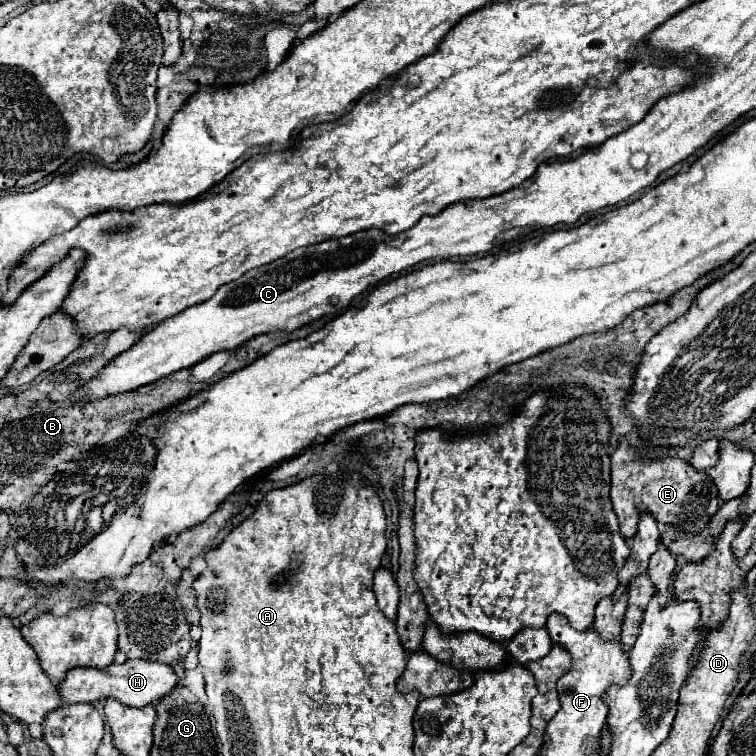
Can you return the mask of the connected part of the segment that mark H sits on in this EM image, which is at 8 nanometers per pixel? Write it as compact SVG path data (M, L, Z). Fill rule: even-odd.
M126 660L124 664L110 664L108 668L96 670L96 668L72 668L66 672L66 678L58 684L58 694L66 704L78 704L78 702L96 702L98 698L118 698L126 706L146 706L156 704L162 696L166 696L174 686L178 684L178 676L172 666L162 662L150 662L150 660Z

